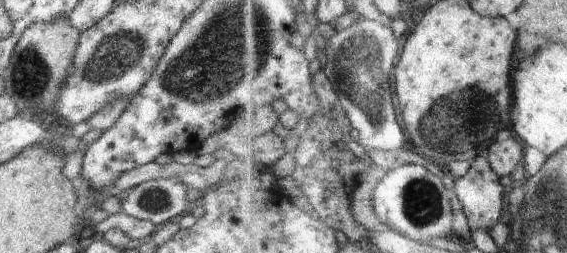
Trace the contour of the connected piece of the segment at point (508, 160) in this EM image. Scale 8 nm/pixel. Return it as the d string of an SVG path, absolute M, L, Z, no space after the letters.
M515 135L504 141L495 141L488 158L500 176L513 175L519 163L523 163L524 149L521 145L525 147L521 141L517 141Z

